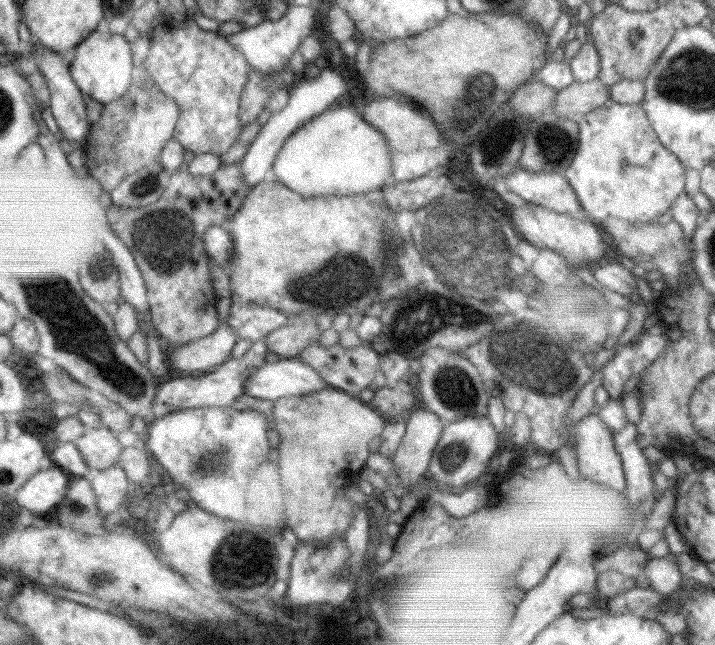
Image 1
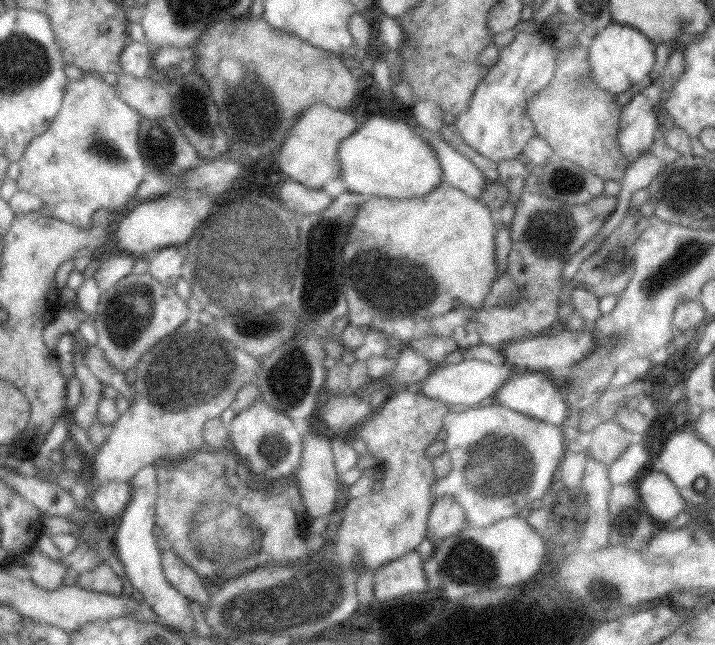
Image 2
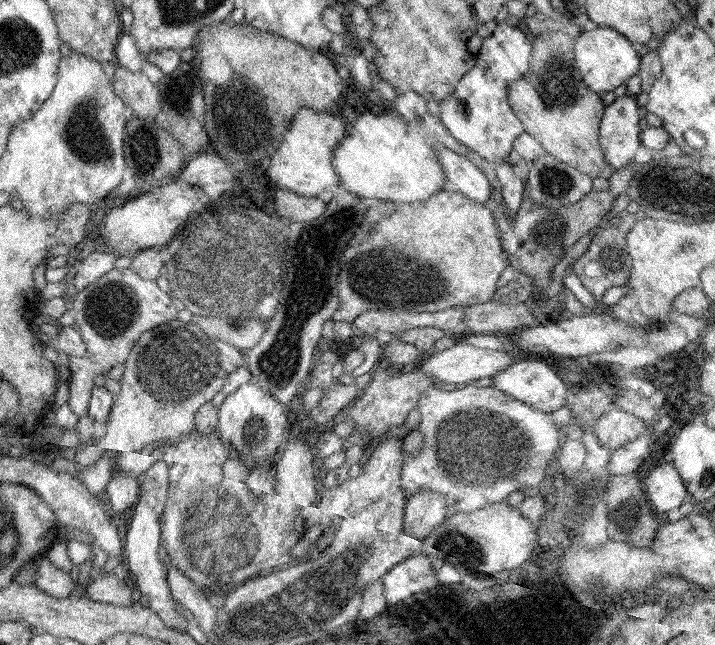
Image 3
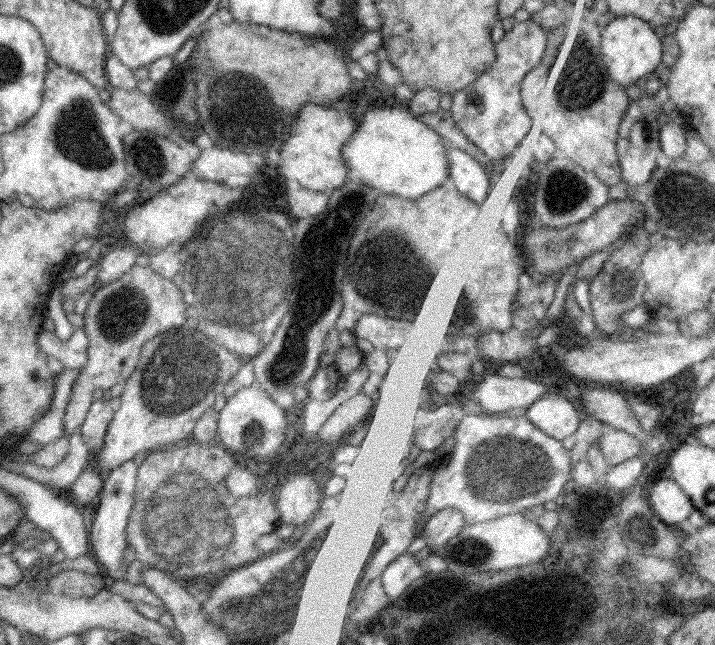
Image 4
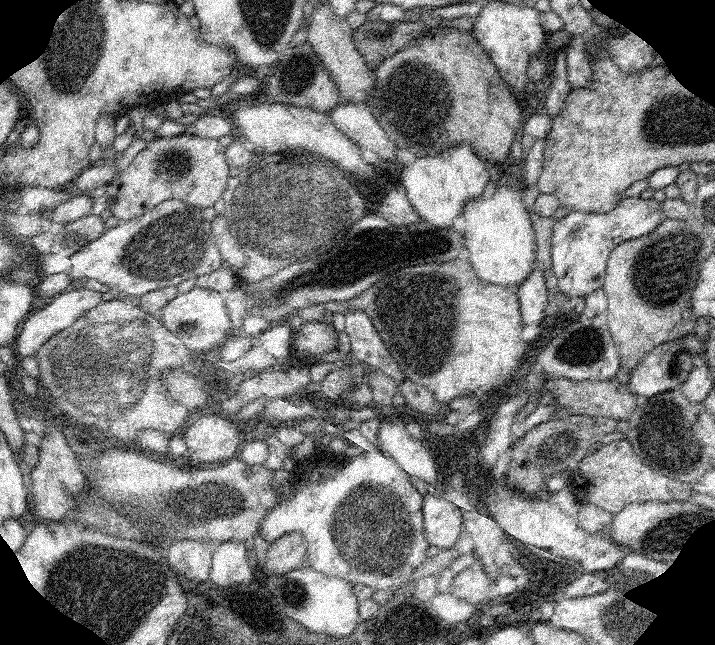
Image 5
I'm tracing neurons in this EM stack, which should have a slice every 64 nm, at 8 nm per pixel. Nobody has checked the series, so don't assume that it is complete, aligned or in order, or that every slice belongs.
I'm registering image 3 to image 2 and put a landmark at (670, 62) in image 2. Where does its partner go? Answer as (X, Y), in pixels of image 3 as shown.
(651, 67)

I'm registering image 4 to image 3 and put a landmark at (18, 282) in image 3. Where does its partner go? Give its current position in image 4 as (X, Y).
(32, 281)

